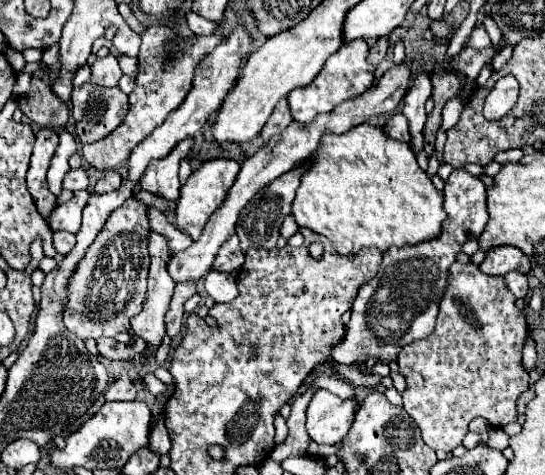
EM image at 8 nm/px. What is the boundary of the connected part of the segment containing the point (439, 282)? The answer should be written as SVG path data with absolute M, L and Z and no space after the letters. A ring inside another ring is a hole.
M464 169L452 171L444 187L444 211L448 217L446 223L442 223L442 235L438 235L438 239L428 239L428 243L420 243L420 247L390 247L390 251L384 251L378 275L358 291L346 327L346 339L330 347L332 361L344 365L358 363L358 367L364 367L368 359L376 357L388 363L398 357L400 347L424 339L434 331L438 303L446 289L448 267L456 261L462 245L468 239L478 239L486 227L488 211L484 183Z

